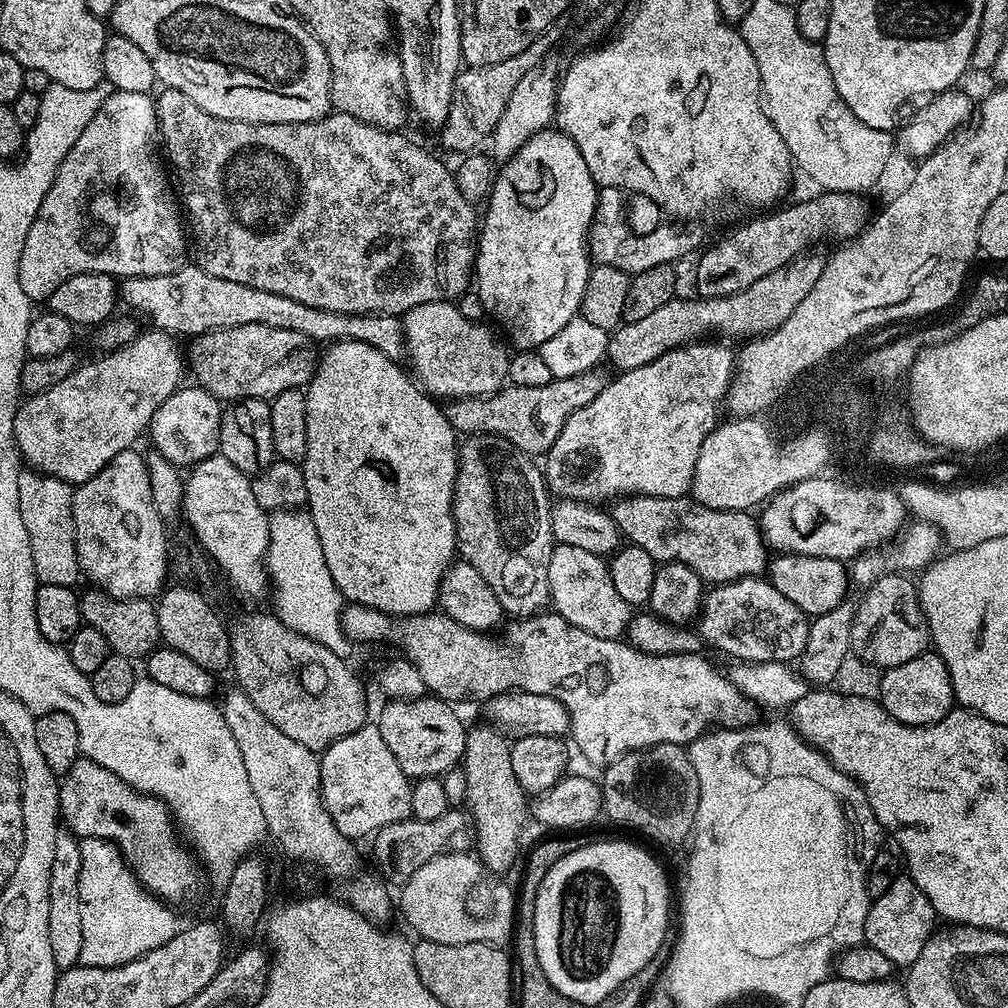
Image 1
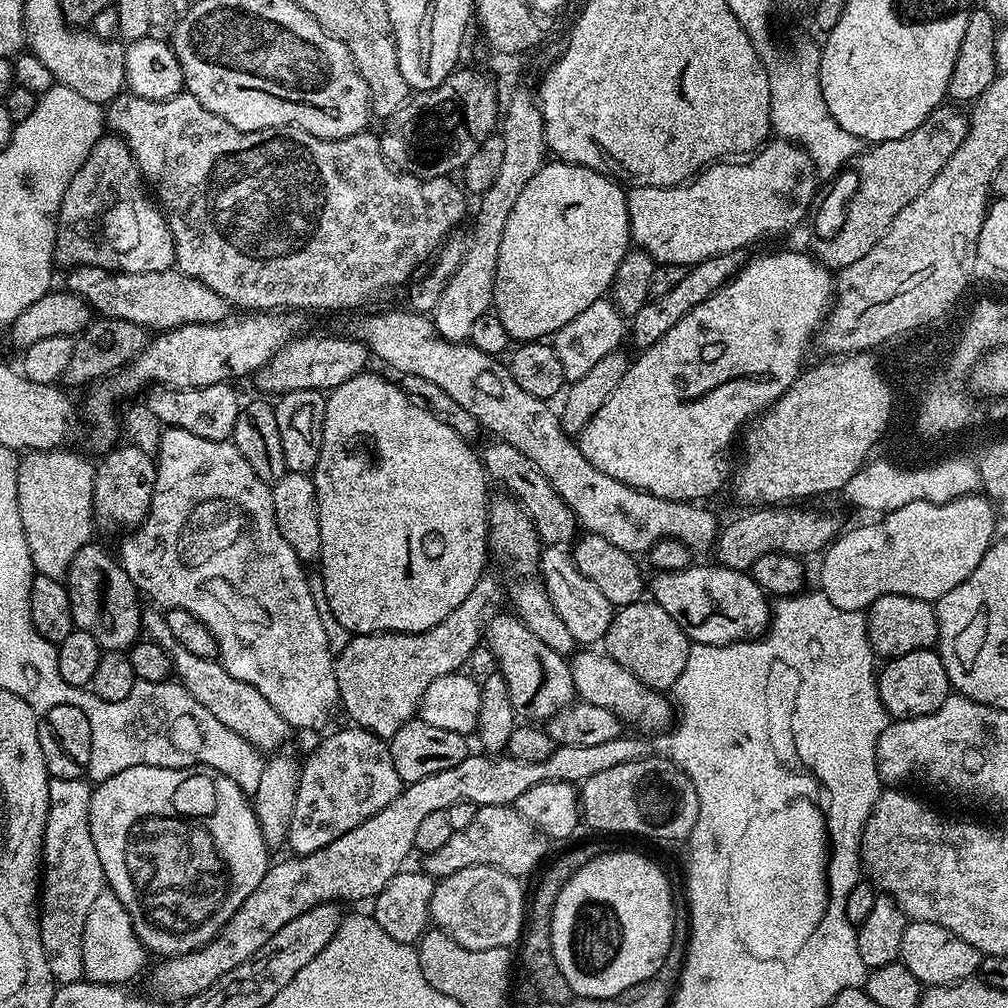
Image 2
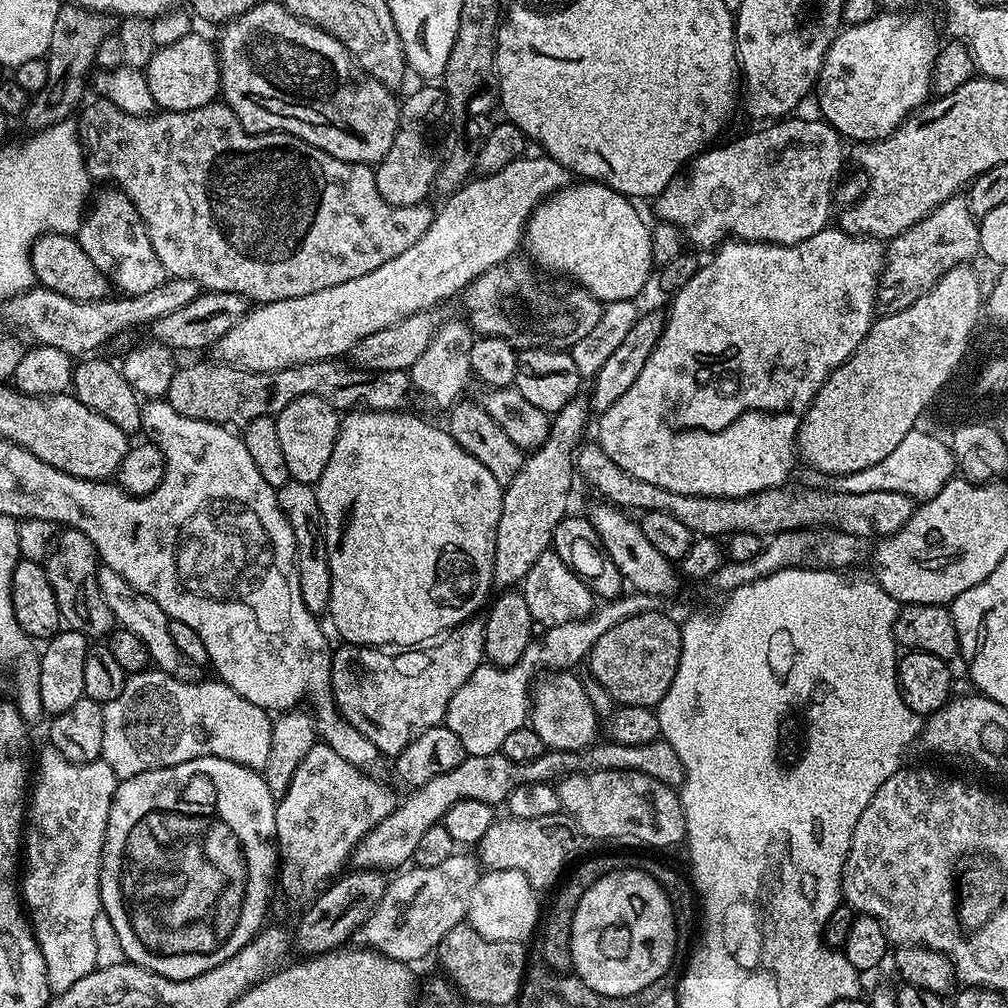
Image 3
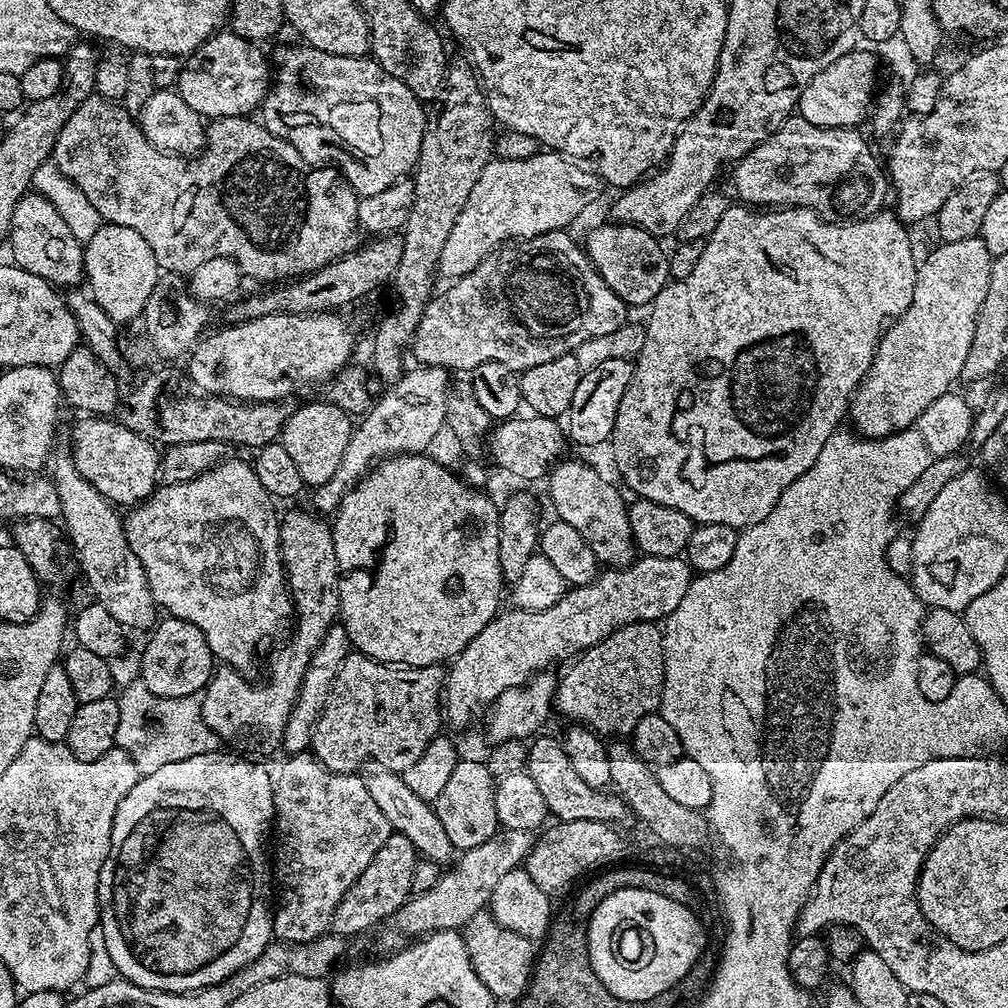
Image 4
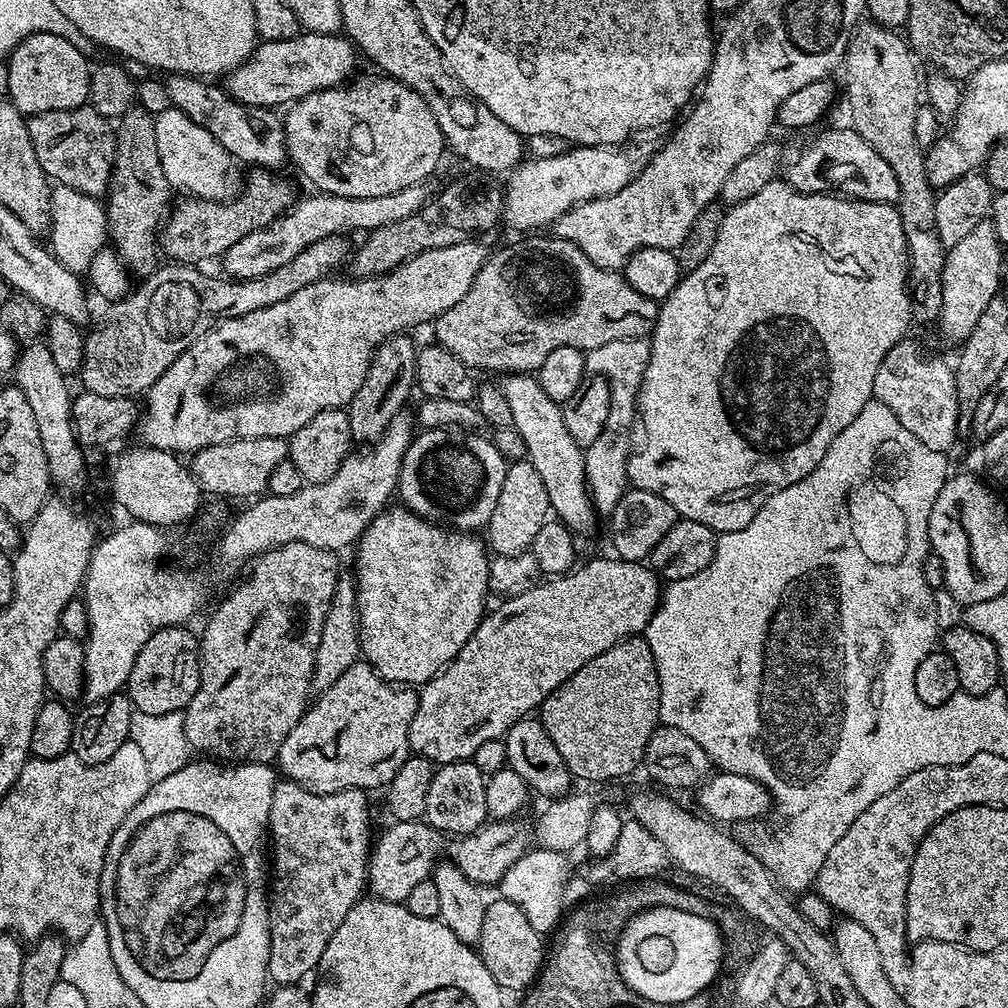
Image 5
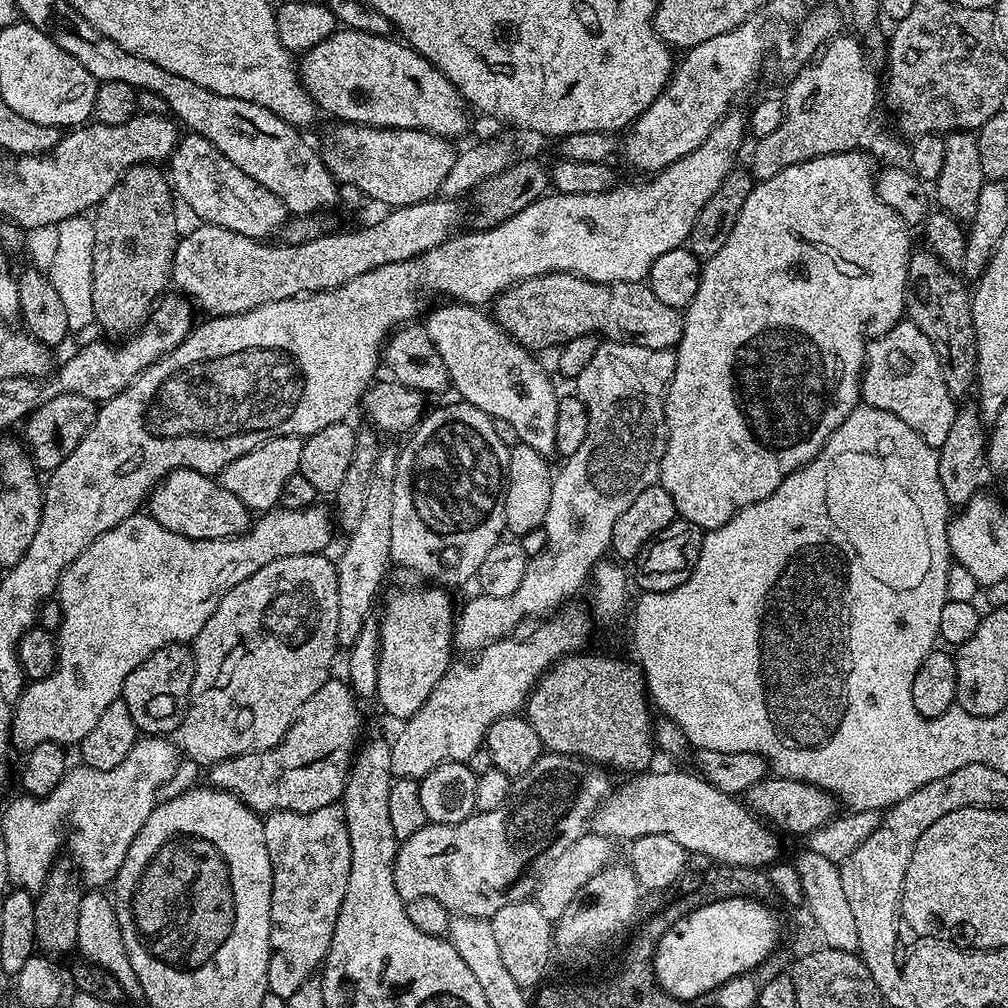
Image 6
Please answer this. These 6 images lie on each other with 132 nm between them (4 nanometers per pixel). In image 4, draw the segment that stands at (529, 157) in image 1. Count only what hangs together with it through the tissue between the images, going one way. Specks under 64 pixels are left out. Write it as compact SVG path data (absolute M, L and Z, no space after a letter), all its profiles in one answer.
M600 224L588 236L586 251L592 264L602 274L606 286L622 298L629 306L635 304L651 305L652 299L668 285L668 252L657 237L646 230L635 228L632 224Z

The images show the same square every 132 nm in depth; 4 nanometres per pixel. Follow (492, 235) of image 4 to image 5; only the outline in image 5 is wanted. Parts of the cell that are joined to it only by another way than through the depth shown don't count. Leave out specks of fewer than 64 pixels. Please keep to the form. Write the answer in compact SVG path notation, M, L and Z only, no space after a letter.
M599 144L597 148L587 146L574 146L568 151L552 158L528 158L521 162L517 168L513 168L506 180L506 199L504 201L503 223L512 228L536 228L532 230L544 230L547 226L555 225L562 214L566 214L574 206L582 202L590 202L594 198L610 198L610 194L618 194L622 186L634 182L638 174L648 165L652 158L653 149L644 144Z

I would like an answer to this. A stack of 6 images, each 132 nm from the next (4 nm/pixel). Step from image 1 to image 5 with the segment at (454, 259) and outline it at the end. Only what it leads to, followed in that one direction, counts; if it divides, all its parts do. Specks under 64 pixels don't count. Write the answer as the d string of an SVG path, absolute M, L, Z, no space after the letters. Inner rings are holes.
M85 106L74 110L50 110L40 116L27 117L27 122L30 142L34 142L34 154L38 154L38 166L42 166L49 181L87 196L100 198L107 193L112 179L112 159L116 156L116 133L106 117L100 116L98 110ZM253 167L243 181L239 196L235 200L221 202L218 200L197 200L184 198L173 207L159 237L158 244L168 255L167 259L181 264L199 265L199 260L208 260L211 256L223 257L224 252L238 238L254 230L264 228L270 222L284 215L298 200L296 188L275 171Z

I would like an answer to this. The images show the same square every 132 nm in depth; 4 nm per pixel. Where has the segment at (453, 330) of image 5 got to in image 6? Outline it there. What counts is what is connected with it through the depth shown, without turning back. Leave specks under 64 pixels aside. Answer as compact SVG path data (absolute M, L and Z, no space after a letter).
M572 272L520 280L496 297L494 307L496 323L529 350L555 349L579 336L597 336L608 342L623 340L650 350L672 350L680 343L684 329L683 311L666 306L647 283L599 284Z

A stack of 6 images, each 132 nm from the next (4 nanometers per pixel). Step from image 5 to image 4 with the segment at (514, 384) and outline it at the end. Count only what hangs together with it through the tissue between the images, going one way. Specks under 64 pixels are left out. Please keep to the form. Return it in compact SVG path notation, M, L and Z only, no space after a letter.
M561 459L546 476L548 496L552 499L555 515L578 530L583 542L594 552L601 565L625 568L638 556L636 543L630 534L626 500L620 497L619 490L598 469L580 460L568 459Z

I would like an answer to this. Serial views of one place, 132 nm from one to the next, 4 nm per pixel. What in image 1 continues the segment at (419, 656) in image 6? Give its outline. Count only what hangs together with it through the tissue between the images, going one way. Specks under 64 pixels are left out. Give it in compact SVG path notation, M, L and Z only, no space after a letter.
M337 340L325 348L328 349L322 352L316 372L306 385L306 454L302 467L308 495L306 511L314 522L314 530L318 530L322 554L326 554L326 566L330 569L330 578L334 578L334 586L348 604L361 604L393 618L425 615L437 607L440 579L457 555L452 491L456 485L458 433L444 417L443 407L419 387L407 371L404 373L397 361L386 358L382 350L374 350L374 346L366 346L366 342L357 340Z

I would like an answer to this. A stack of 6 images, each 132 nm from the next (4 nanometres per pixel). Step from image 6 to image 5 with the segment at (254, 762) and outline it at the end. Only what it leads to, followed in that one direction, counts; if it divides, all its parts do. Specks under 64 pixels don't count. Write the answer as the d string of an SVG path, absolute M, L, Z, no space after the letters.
M367 662L350 666L350 670L346 670L346 674L342 674L338 682L330 686L330 690L315 697L314 703L304 711L294 730L286 734L286 742L282 742L278 757L279 771L284 771L283 775L287 779L314 794L334 794L351 788L383 789L394 778L394 774L402 770L412 752L408 735L416 709L416 697L417 693L411 687L393 687Z

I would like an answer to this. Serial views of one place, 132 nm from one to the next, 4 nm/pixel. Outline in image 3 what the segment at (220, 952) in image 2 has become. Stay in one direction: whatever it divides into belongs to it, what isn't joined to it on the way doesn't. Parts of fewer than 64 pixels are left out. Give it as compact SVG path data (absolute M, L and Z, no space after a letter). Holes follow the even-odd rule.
M657 738L640 746L626 746L615 742L608 744L593 743L592 747L582 752L554 752L545 750L540 756L523 763L516 763L503 755L501 751L494 754L482 754L481 756L465 755L464 760L454 770L442 774L438 778L430 778L420 788L413 788L407 794L404 804L397 803L392 813L370 834L362 838L362 842L352 852L351 863L357 869L371 868L373 870L399 869L407 865L412 859L414 850L418 847L418 841L422 834L430 826L441 823L446 810L454 802L459 800L477 800L493 806L503 805L508 795L520 784L530 782L559 781L569 772L601 772L602 770L622 770L623 772L637 772L646 774L650 778L658 778L658 782L664 782L670 788L683 785L684 767L682 758L674 754L674 746L670 746L662 738ZM405 863L405 864L404 864ZM399 864L404 864L400 865Z

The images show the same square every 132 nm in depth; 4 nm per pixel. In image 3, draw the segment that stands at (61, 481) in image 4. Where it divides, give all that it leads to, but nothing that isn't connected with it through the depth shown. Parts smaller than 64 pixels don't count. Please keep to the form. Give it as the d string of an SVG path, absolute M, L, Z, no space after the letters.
M101 567L96 573L96 581L98 590L102 590L102 598L106 598L106 606L110 606L113 621L119 627L130 630L130 634L134 634L134 638L138 638L138 642L146 646L149 661L159 671L179 680L195 682L201 679L201 669L188 661L182 650L178 650L178 646L174 646L174 638L170 638L168 629L168 615L164 613L162 606L158 606L158 602L154 602L154 598L146 598L146 594L134 590L134 586L130 586L130 582L122 578L122 574L114 574L114 570L109 568Z

